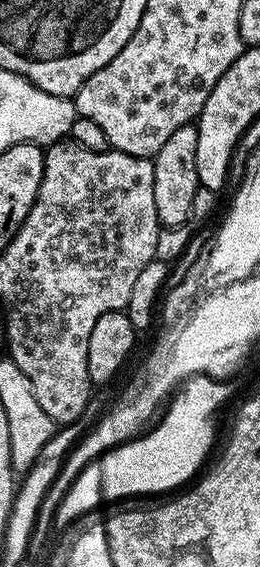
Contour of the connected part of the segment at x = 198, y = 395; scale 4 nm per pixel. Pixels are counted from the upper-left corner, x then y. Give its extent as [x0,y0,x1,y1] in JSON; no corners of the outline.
[53,376,230,527]

